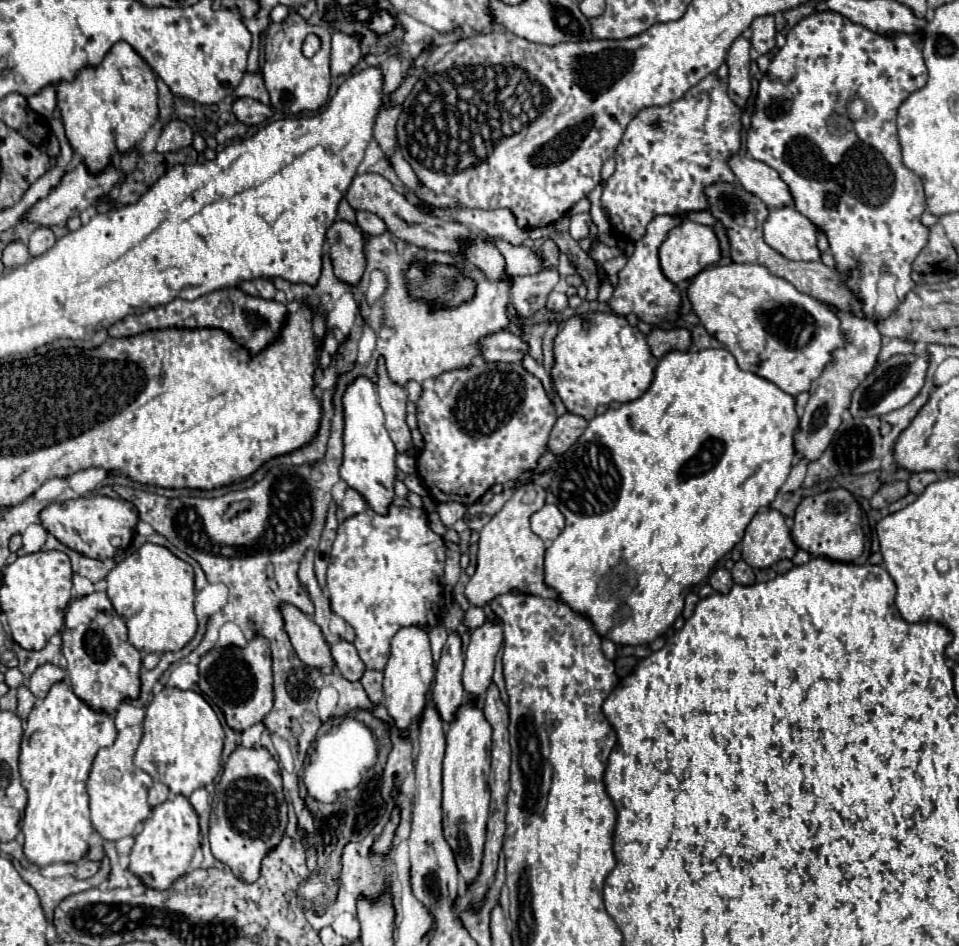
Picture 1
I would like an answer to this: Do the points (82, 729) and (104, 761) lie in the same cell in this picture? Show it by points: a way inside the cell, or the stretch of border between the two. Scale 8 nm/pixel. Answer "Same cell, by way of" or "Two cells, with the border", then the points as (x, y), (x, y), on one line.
Two cells, with the border (90, 814), (89, 795), (87, 794), (86, 785), (91, 773), (93, 760), (95, 760), (95, 756), (101, 748), (112, 746), (115, 743), (118, 731)

